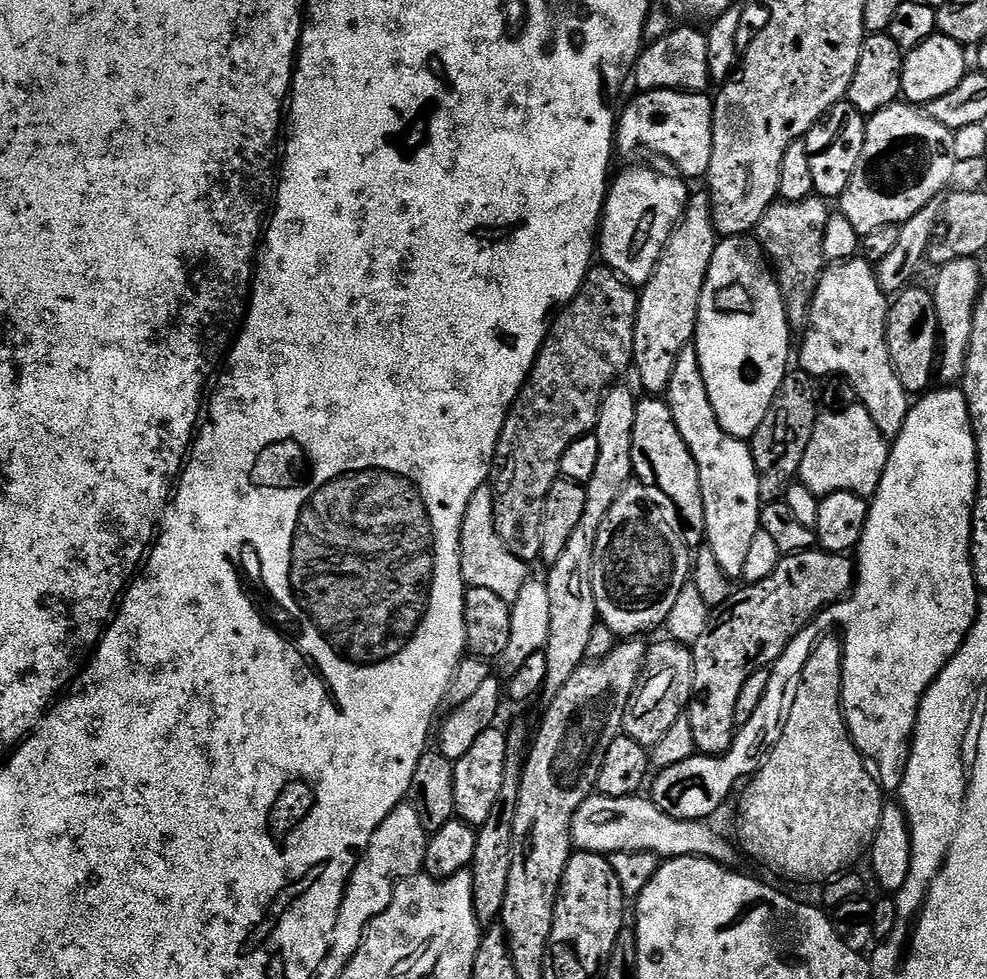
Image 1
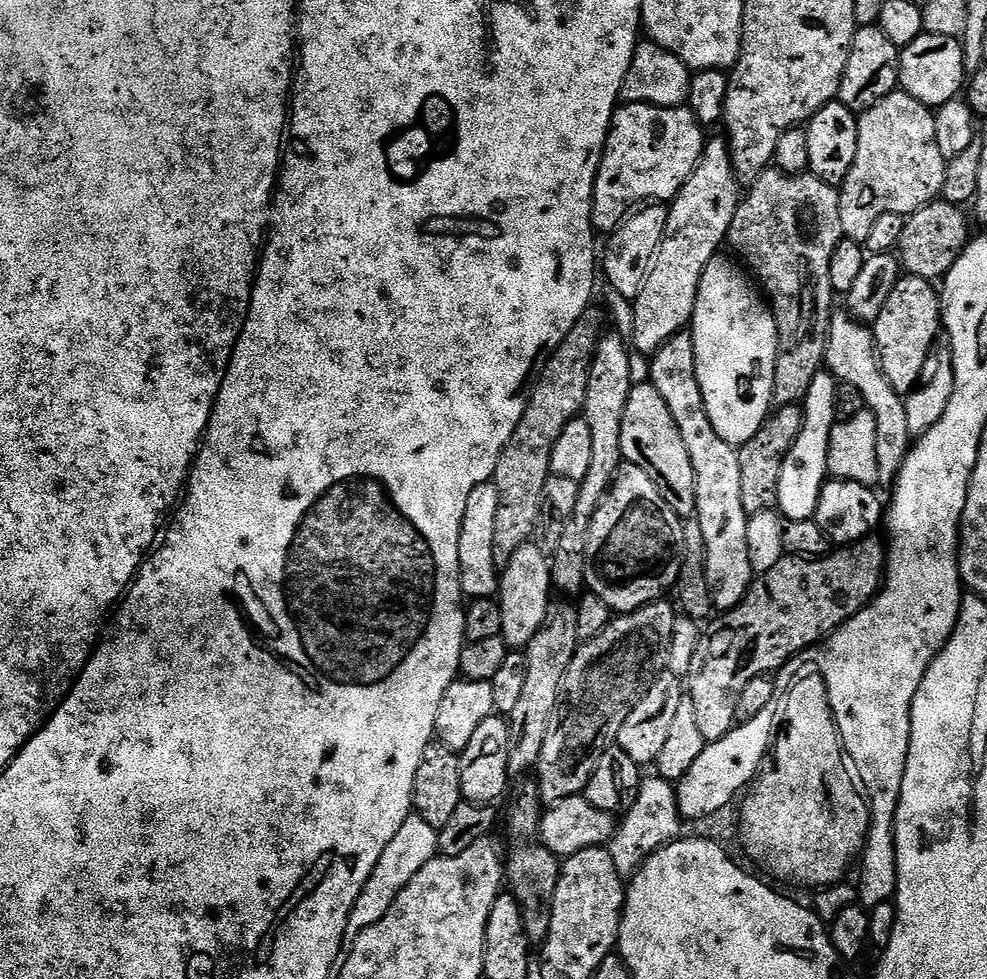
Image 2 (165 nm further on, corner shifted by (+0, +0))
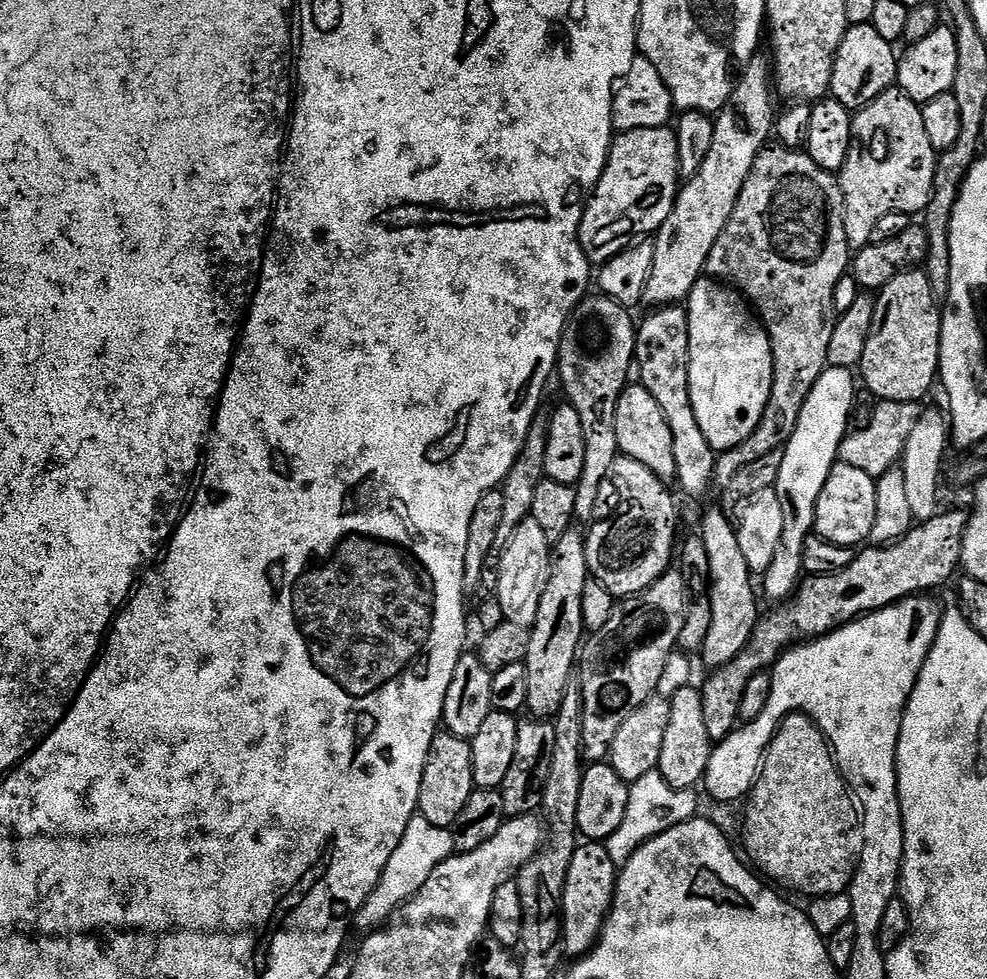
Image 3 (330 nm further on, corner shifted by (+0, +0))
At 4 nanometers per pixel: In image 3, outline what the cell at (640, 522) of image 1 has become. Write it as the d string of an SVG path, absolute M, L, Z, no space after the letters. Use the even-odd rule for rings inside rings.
M619 455L610 473L610 484L616 487L616 496L620 501L616 504L616 513L609 520L597 519L586 532L586 562L591 579L602 582L606 590L617 598L636 596L646 591L658 578L662 578L669 571L674 560L676 540L676 504L668 493L669 485L656 477L642 462L634 462L634 458Z

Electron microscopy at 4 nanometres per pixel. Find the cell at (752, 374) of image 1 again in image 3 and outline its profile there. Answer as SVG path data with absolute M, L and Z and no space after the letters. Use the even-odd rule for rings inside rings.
M701 278L694 290L690 290L686 307L690 326L690 402L694 406L694 418L698 418L702 434L706 434L706 442L722 453L746 442L766 410L772 389L770 338L747 299L719 280Z

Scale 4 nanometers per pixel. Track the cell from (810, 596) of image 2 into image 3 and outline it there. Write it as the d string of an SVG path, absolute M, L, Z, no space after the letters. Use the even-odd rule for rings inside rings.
M941 511L934 518L917 523L901 540L883 546L864 546L850 562L837 572L825 576L809 575L789 598L777 603L773 612L765 611L756 623L750 642L726 666L715 669L702 684L702 715L706 718L706 734L719 742L735 732L740 720L742 690L754 674L771 669L789 648L849 624L869 612L877 612L905 600L908 596L931 593L940 588L961 567L962 538L968 525L968 512Z

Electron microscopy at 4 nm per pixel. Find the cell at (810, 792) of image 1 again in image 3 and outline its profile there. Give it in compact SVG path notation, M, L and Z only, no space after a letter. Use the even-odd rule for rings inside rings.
M790 712L780 721L779 728L768 743L768 751L764 753L747 804L748 809L744 812L744 848L748 851L747 859L769 881L777 880L801 892L804 898L847 892L852 876L856 873L856 865L860 863L864 845L864 813L836 764L832 745L812 717L803 712Z

